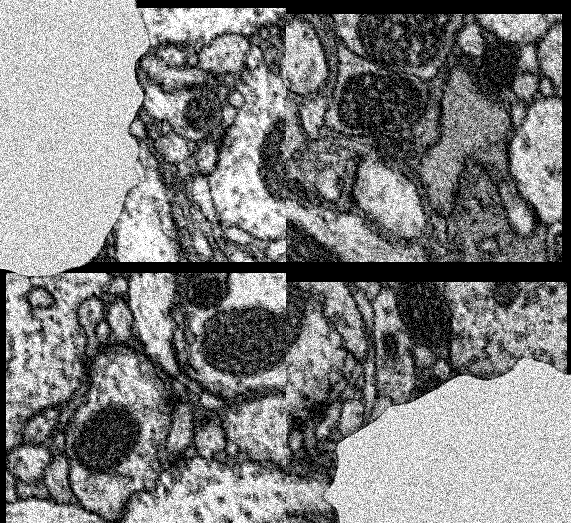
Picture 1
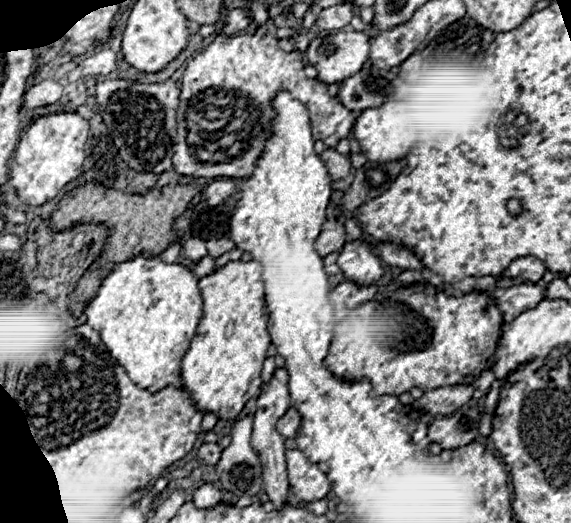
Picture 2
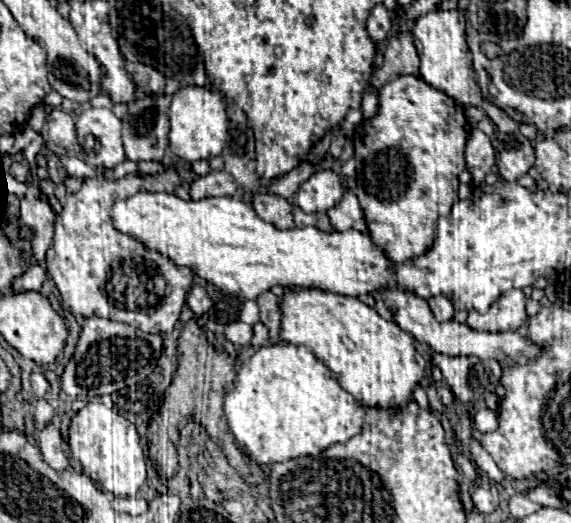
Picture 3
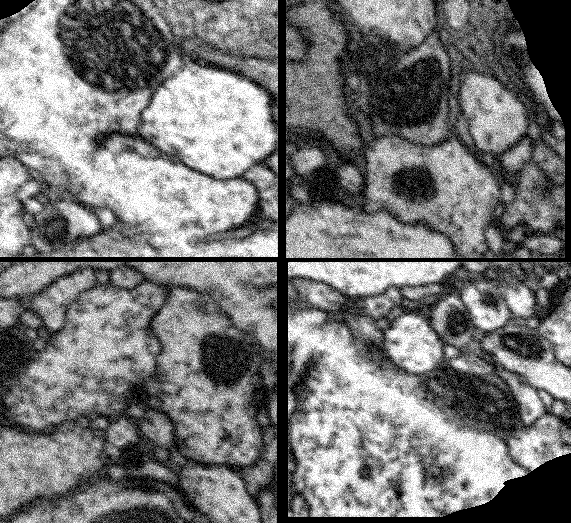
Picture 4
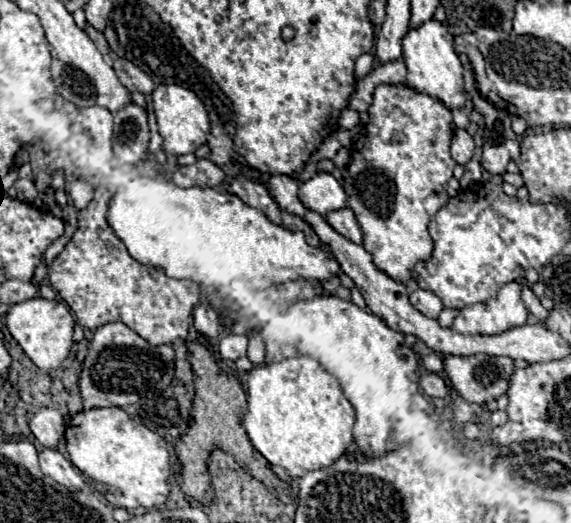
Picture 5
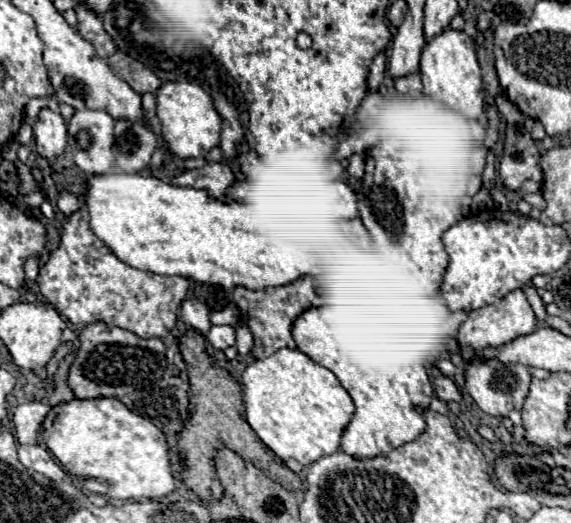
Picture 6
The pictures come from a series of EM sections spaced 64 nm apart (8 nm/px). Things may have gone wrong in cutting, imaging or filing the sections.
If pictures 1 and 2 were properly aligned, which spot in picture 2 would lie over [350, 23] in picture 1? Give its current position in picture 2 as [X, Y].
[209, 77]

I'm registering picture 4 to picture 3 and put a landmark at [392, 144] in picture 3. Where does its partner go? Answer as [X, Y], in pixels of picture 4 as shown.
[233, 397]

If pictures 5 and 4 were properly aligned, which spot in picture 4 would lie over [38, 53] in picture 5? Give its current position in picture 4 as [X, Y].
[567, 353]

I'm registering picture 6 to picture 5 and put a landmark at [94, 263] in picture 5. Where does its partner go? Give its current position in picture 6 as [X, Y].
[79, 265]

